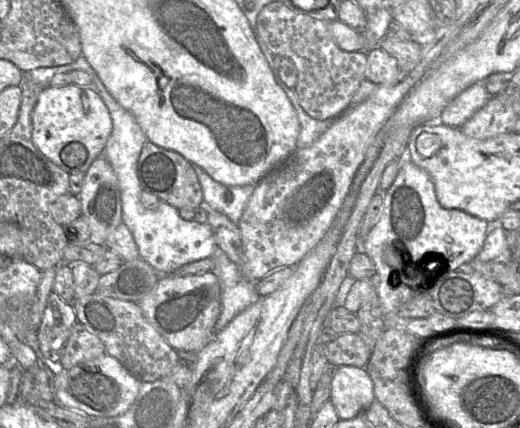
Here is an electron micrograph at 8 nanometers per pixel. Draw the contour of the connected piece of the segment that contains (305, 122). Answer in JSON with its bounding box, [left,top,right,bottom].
[275,77,332,148]

